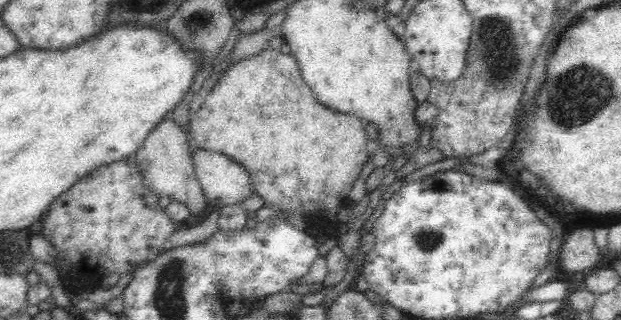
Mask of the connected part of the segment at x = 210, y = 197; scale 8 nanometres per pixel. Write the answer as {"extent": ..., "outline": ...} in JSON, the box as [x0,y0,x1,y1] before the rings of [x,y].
{"extent":[192,149,256,208],"outline":[[[193,149],[192,161],[206,200],[217,204],[218,208],[241,204],[256,195],[252,177],[235,160],[223,154]]]}

